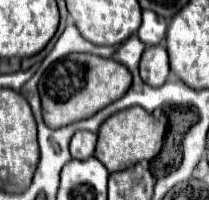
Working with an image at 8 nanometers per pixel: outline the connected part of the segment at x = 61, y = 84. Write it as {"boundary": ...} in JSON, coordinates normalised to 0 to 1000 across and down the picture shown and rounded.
{"boundary":[[[340,265],[263,305],[187,405],[206,595],[244,645],[311,635],[378,595],[455,575],[502,525],[579,495],[627,425],[627,365],[550,295],[493,295],[416,265]]]}

